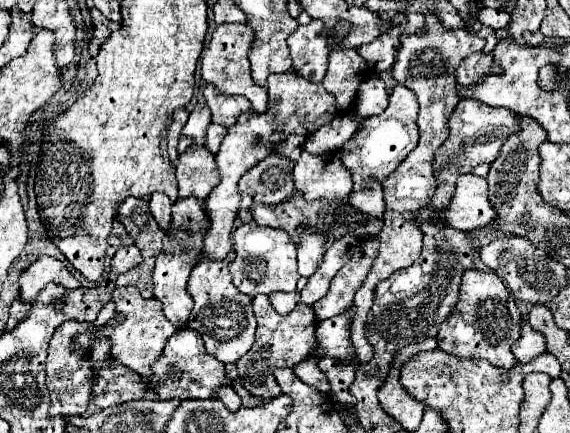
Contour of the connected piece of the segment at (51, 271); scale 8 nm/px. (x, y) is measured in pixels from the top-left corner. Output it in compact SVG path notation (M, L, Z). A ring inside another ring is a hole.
M42 255L38 261L34 261L22 275L20 275L20 299L24 303L30 303L36 299L36 295L48 285L56 283L66 289L76 287L72 273L62 265L62 261Z

